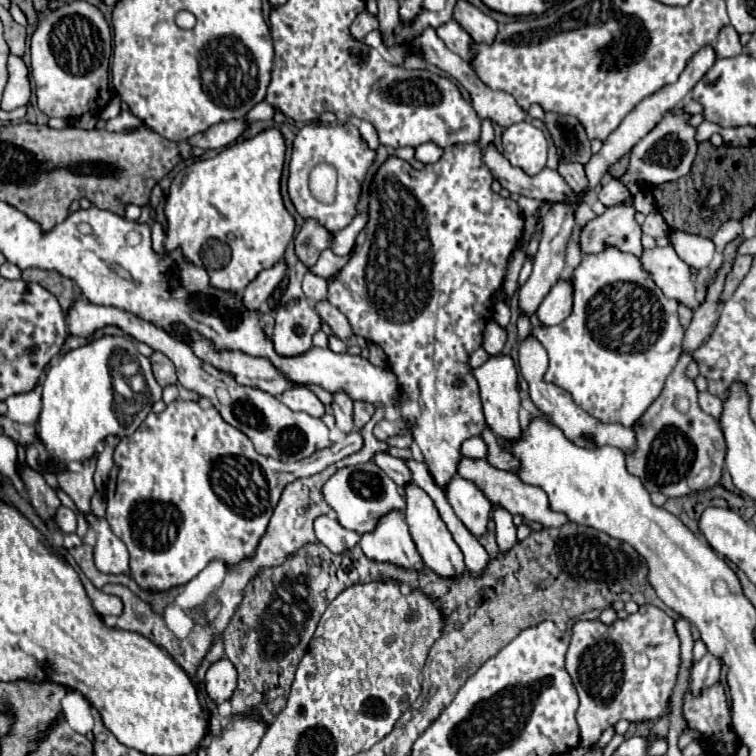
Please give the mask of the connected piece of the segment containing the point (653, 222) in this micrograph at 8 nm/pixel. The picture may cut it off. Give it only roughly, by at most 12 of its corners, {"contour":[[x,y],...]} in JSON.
{"contour":[[658,211],[646,217],[642,231],[658,239],[666,235],[666,221]]}

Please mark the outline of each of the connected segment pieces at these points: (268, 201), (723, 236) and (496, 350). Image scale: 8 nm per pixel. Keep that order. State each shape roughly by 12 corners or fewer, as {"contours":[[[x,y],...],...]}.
{"contours":[[[278,129],[172,181],[166,251],[240,293],[294,235]],[[726,221],[714,235],[716,251],[722,251],[742,233],[742,221]],[[496,321],[486,325],[482,347],[500,355],[506,331]]]}

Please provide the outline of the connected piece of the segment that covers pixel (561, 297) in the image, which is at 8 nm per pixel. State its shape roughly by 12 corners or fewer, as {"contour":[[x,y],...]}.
{"contour":[[558,281],[540,303],[542,325],[558,325],[572,311],[572,287]]}

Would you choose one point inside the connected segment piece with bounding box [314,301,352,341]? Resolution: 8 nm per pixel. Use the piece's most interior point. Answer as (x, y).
(329, 313)

